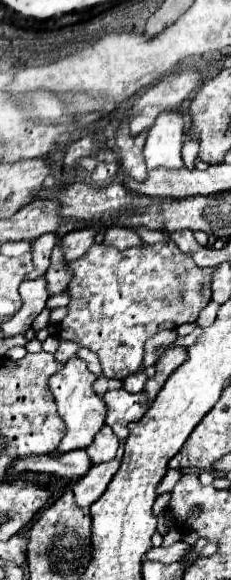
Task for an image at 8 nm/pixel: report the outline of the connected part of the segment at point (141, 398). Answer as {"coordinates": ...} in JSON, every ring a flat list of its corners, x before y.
{"coordinates":[[125,389,107,391,103,395,107,405,107,425,115,431,119,439,127,437,127,425,137,421,149,409,145,393,127,393]]}

